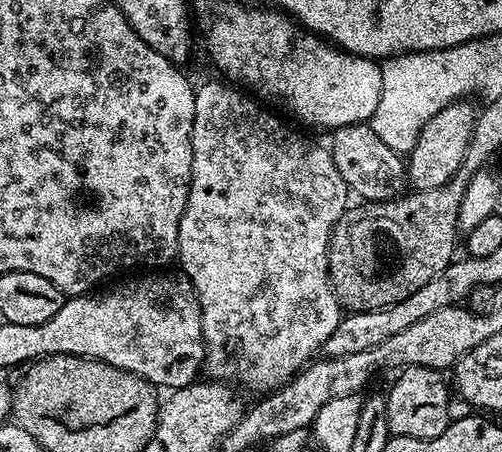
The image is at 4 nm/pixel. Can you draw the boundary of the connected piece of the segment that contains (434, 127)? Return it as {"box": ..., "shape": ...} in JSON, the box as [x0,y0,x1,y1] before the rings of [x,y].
{"box":[407,101,475,192],"shape":[[[458,101],[439,109],[417,134],[417,143],[407,155],[407,183],[414,192],[444,187],[463,164],[475,120],[475,109],[469,103]]]}

